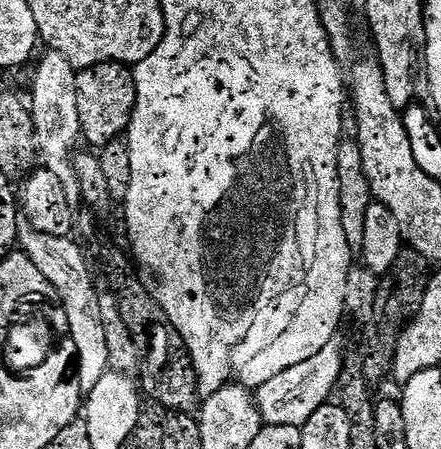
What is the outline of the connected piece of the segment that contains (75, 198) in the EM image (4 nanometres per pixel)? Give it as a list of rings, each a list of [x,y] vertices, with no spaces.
[[[47,50],[38,63],[32,81],[30,110],[35,127],[35,139],[39,164],[55,174],[64,189],[64,199],[74,211],[81,206],[81,189],[72,167],[70,152],[80,134],[78,101],[76,91],[77,70],[66,61],[66,57],[54,50]]]

